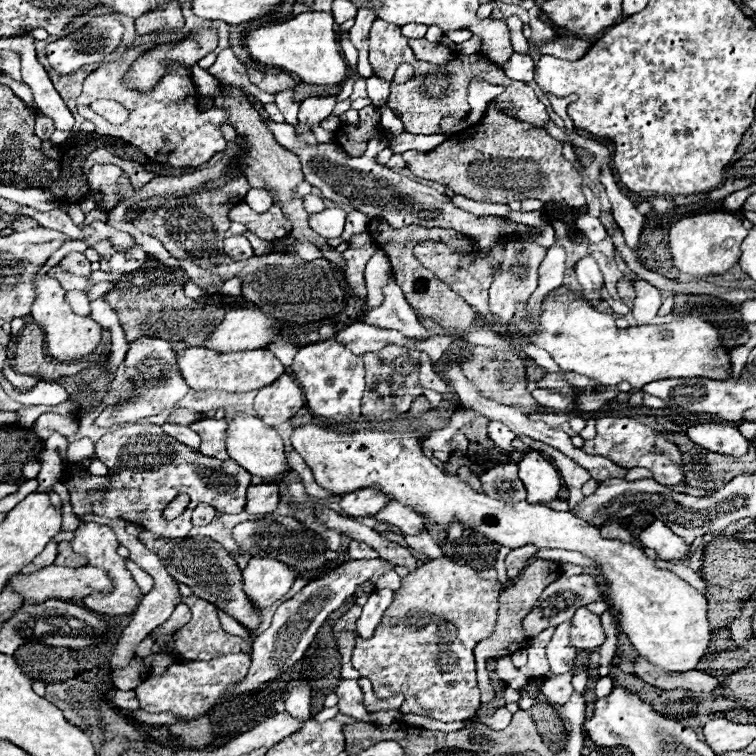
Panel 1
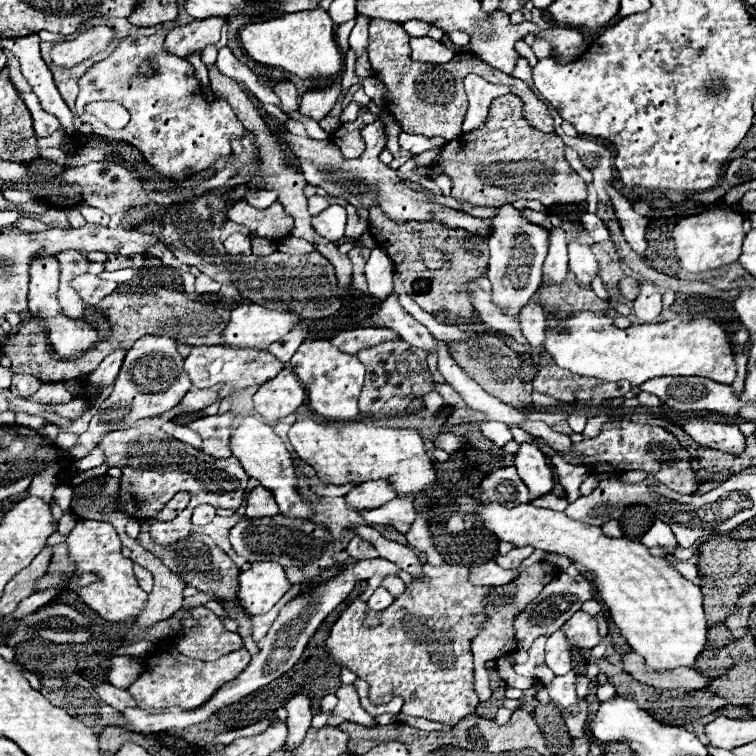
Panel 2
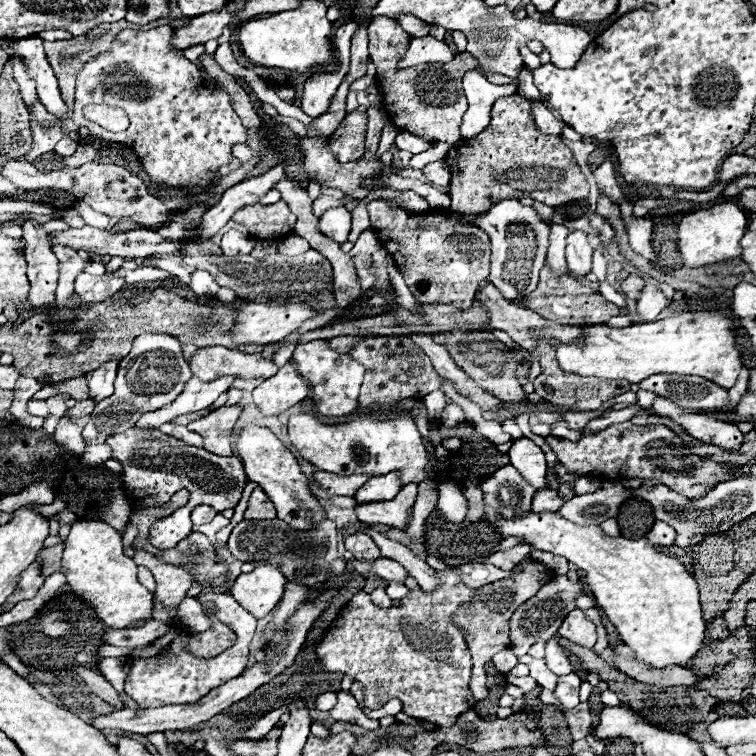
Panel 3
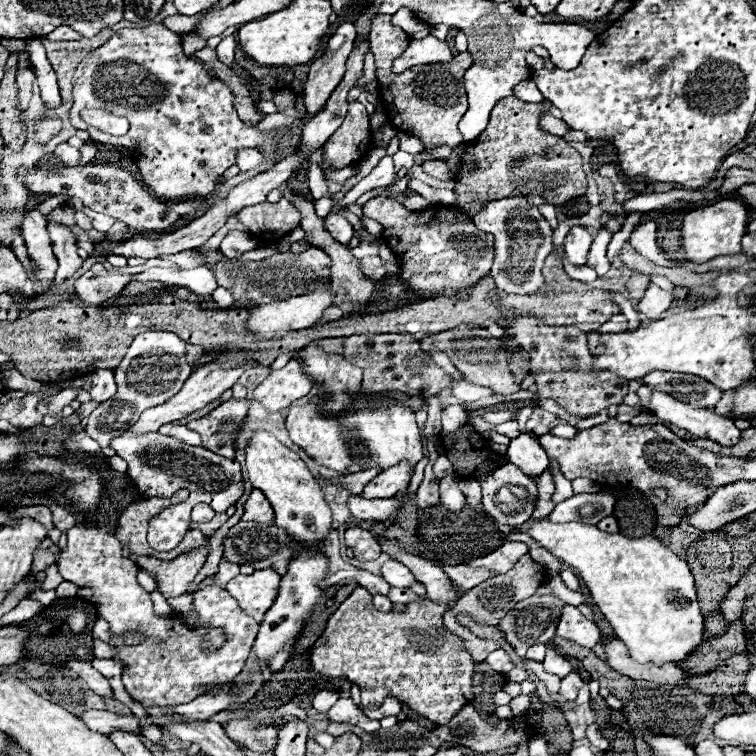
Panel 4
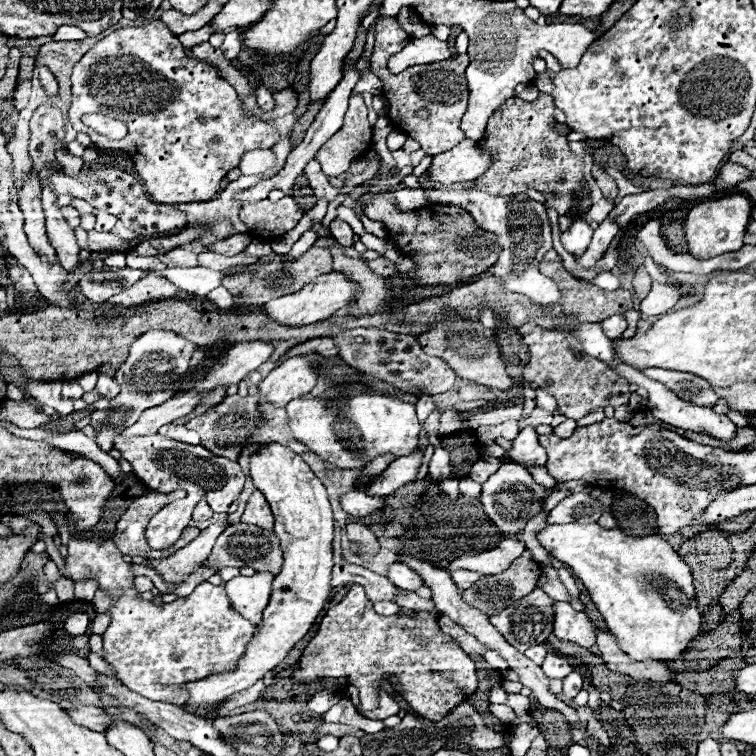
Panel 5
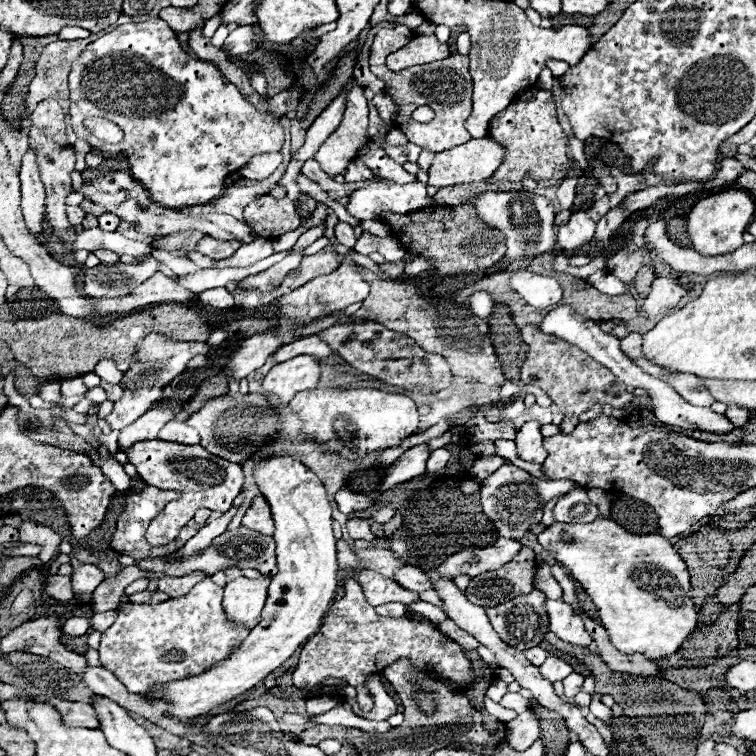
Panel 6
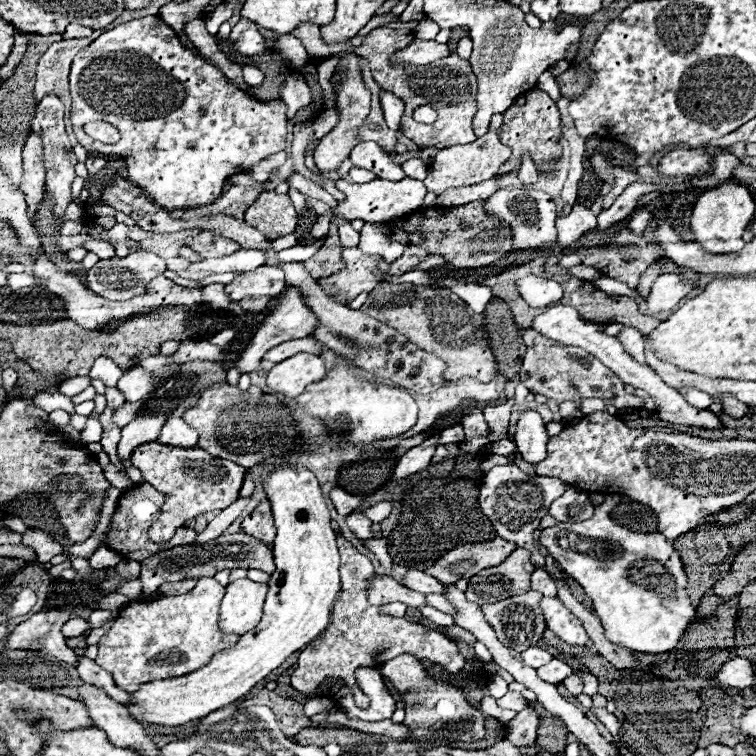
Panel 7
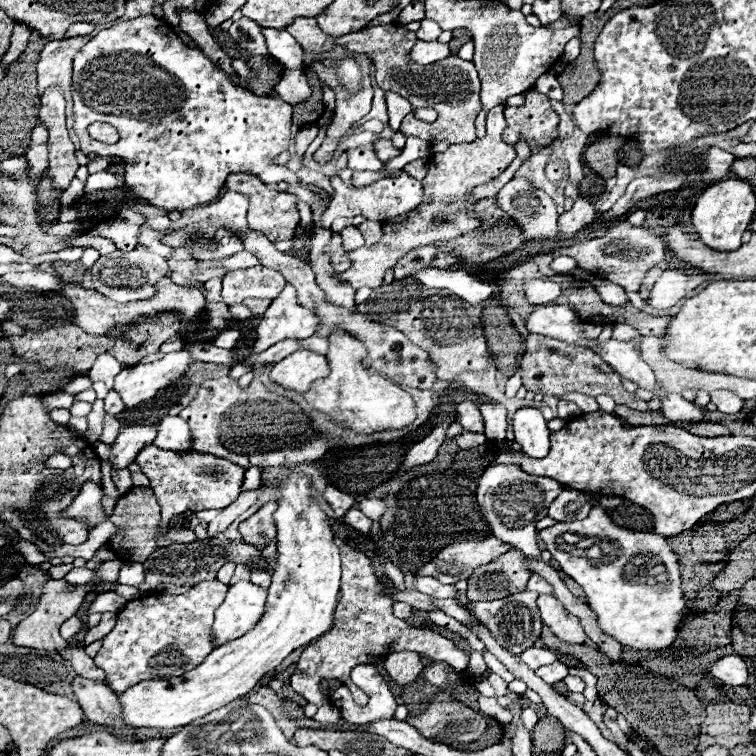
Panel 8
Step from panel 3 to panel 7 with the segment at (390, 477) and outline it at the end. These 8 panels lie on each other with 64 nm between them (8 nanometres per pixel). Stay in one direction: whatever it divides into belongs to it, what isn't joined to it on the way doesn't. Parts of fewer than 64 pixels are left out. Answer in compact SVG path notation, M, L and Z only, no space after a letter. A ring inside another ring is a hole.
M438 434L432 436L430 440L422 442L420 446L410 448L406 454L402 454L402 456L398 458L398 462L396 462L392 480L402 480L402 478L408 478L408 476L418 474L418 472L422 472L424 468L428 468L430 458L434 456L434 450L436 450L436 440L438 440Z

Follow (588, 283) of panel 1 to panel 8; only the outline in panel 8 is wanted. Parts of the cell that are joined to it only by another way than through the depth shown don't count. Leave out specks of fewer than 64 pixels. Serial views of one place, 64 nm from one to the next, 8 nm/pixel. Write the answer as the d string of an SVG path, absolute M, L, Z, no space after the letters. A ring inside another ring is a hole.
M578 198L574 202L572 210L560 214L560 218L558 218L560 238L562 240L570 240L570 238L576 236L578 230L590 226L592 222L596 222L596 210L594 210L594 206L586 198Z

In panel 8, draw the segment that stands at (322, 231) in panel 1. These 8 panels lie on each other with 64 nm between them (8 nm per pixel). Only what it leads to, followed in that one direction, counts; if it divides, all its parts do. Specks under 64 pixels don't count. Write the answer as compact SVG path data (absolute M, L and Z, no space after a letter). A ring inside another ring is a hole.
M346 226L344 230L340 230L340 236L342 236L342 242L344 242L346 250L354 250L354 248L364 246L364 238L358 232L358 228L354 228L354 226Z

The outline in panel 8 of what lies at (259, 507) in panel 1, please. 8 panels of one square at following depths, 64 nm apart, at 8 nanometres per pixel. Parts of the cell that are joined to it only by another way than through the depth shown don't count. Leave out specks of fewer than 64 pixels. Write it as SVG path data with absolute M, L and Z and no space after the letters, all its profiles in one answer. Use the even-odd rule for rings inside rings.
M266 502L256 514L252 514L248 520L240 524L240 534L248 544L254 544L262 548L262 560L270 566L266 572L274 572L276 566L276 526L274 526L274 514L276 502Z

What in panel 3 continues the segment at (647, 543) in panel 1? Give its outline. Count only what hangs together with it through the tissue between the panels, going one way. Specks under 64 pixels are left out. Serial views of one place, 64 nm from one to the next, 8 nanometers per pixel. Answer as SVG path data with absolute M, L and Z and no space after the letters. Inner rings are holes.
M656 520L654 526L652 526L652 530L646 534L646 538L654 546L672 546L674 544L674 538L676 538L676 532L666 522Z

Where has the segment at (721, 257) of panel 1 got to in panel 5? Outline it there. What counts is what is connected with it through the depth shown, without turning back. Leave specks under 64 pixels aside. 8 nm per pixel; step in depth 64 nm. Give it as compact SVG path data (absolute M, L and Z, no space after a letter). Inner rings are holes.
M734 194L718 200L708 200L704 204L694 206L684 222L686 230L686 242L688 242L688 252L696 256L698 260L712 258L716 254L726 254L726 252L738 252L744 244L742 238L746 234L746 226L750 222L752 214L752 202L744 194Z

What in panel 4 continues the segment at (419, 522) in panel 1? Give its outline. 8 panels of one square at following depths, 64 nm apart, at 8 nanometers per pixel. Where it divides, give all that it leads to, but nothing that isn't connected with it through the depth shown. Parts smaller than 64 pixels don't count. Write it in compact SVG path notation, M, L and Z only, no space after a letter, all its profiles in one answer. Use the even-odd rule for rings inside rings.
M428 456L424 458L424 460L420 460L418 464L416 464L416 470L414 470L414 476L412 476L412 480L410 480L410 484L408 484L408 490L406 490L406 494L410 496L410 494L414 494L416 490L418 490L418 486L420 486L420 482L422 482L422 478L424 478L424 466L428 464ZM350 496L348 508L358 520L374 520L374 522L392 522L396 524L398 516L398 500L364 500L362 496Z

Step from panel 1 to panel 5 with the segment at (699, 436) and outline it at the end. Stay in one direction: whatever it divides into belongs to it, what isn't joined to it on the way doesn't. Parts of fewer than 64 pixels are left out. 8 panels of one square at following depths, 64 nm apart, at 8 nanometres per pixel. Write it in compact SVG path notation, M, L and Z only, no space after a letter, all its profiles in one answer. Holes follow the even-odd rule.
M616 364L614 366L614 372L618 372L620 376L624 376L630 384L638 384L642 388L648 390L650 394L650 412L654 414L654 418L670 424L670 426L676 426L676 428L682 428L682 430L692 430L692 432L698 432L698 434L708 434L708 436L716 436L718 440L732 440L732 436L736 436L736 426L728 420L728 416L724 414L716 414L712 408L706 408L706 406L694 406L690 402L684 402L680 400L674 392L670 392L668 388L664 388L660 382L656 380L650 380L646 378L642 372L626 366L626 364Z

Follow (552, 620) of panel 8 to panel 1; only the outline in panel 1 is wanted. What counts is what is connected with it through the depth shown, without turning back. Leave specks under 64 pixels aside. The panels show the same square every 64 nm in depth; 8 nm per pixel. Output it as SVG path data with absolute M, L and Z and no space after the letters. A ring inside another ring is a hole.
M578 608L572 618L570 638L578 650L594 650L602 646L606 640L606 632L600 624L600 616L586 608Z

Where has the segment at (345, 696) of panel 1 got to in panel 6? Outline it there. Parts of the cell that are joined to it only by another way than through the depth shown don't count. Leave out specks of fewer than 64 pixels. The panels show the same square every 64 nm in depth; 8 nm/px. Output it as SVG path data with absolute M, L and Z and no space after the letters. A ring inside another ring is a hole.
M340 702L338 706L334 706L332 710L328 710L326 714L314 716L312 722L316 724L328 724L328 726L346 726L346 728L358 728L364 732L388 732L392 726L388 722L372 722L372 720L364 720L360 716L356 716L352 712L352 706L348 702Z

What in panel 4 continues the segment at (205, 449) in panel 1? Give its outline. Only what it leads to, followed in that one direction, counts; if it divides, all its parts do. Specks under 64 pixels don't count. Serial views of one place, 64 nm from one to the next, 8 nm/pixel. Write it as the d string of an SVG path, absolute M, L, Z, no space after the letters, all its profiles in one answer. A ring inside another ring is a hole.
M228 400L214 408L208 416L202 416L198 420L192 420L186 424L194 432L202 436L204 448L226 456L234 458L234 434L240 430L240 424L246 418L250 402L248 400Z

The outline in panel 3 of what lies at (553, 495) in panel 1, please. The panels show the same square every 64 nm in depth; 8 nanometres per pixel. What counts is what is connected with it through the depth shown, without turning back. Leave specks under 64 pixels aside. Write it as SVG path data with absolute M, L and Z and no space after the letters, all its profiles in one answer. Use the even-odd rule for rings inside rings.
M520 438L520 440L514 440L508 456L512 466L516 466L516 470L524 476L524 480L528 480L528 484L532 484L536 490L542 490L548 486L548 480L546 480L548 464L540 446L536 446L528 438Z

